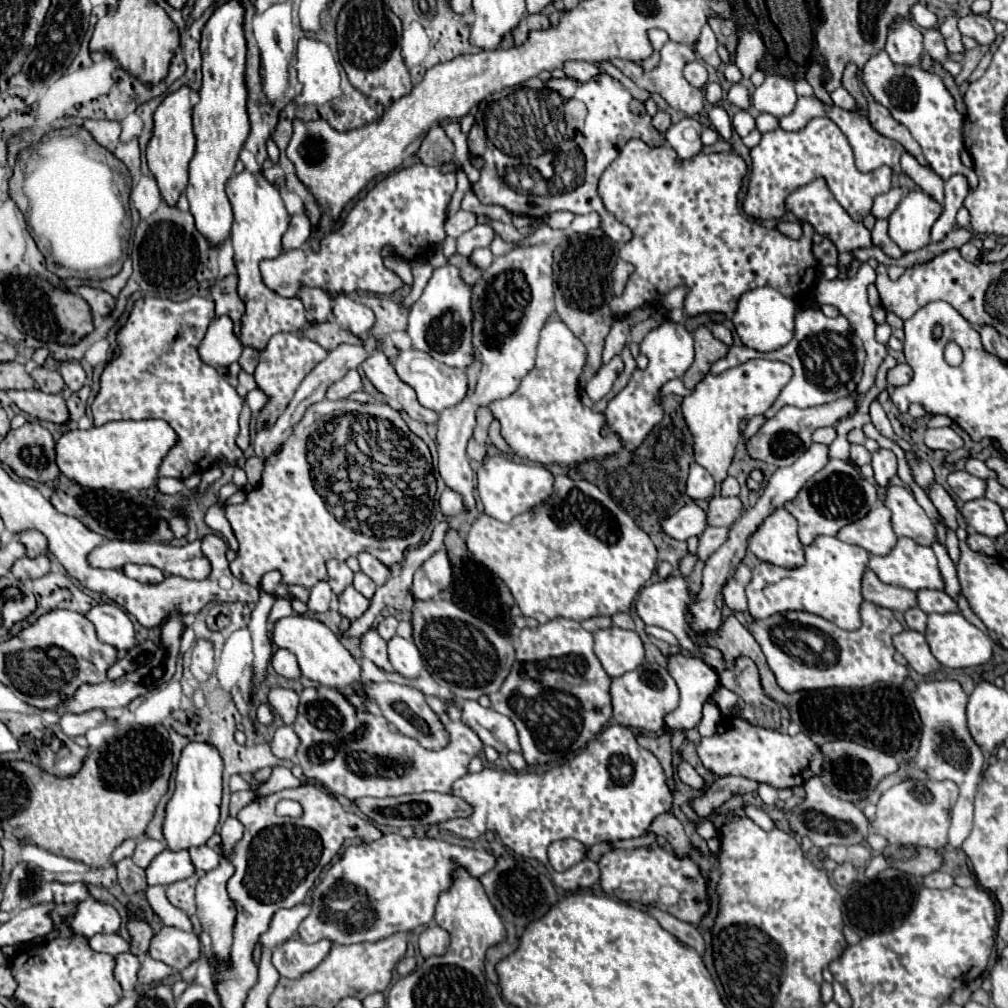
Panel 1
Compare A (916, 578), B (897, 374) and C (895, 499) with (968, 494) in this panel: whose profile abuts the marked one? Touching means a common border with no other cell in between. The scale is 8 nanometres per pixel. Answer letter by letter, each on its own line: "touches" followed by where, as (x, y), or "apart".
A: apart
B: apart
C: apart

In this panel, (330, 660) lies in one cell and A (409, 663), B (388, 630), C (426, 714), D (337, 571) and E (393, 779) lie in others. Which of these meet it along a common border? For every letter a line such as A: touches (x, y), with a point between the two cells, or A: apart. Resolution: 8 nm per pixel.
A: apart
B: apart
C: touches (367, 696)
D: apart
E: touches (346, 699)

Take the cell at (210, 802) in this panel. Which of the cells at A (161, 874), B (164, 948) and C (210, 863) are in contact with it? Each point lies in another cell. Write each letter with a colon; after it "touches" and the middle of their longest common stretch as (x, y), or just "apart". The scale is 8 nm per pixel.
A: touches (176, 850)
B: apart
C: touches (196, 845)

